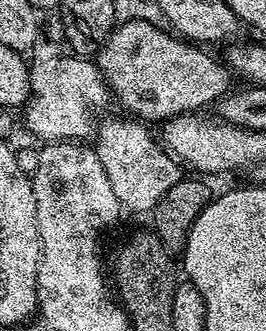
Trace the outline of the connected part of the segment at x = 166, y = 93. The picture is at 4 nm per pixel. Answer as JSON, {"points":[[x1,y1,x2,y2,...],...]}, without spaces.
{"points":[[122,20,97,51,95,63,105,84,109,87,112,99,118,100,126,108,124,109,126,113,145,122,150,122,149,120,164,122,173,116,200,113,208,104,209,107,216,105,217,101,230,91,230,69,222,61,221,65,209,52,212,51,151,22]]}

